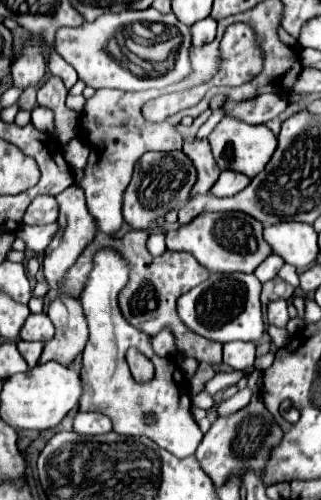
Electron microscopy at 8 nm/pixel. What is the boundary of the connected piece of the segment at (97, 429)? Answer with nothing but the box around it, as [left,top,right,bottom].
[75,413,111,435]

